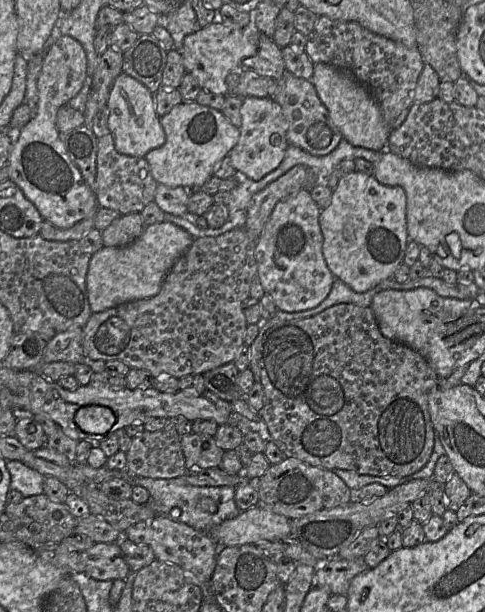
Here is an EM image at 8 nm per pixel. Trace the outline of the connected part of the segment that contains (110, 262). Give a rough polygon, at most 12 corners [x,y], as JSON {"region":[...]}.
{"region":[[169,222],[91,256],[92,313],[157,295],[194,238]]}

